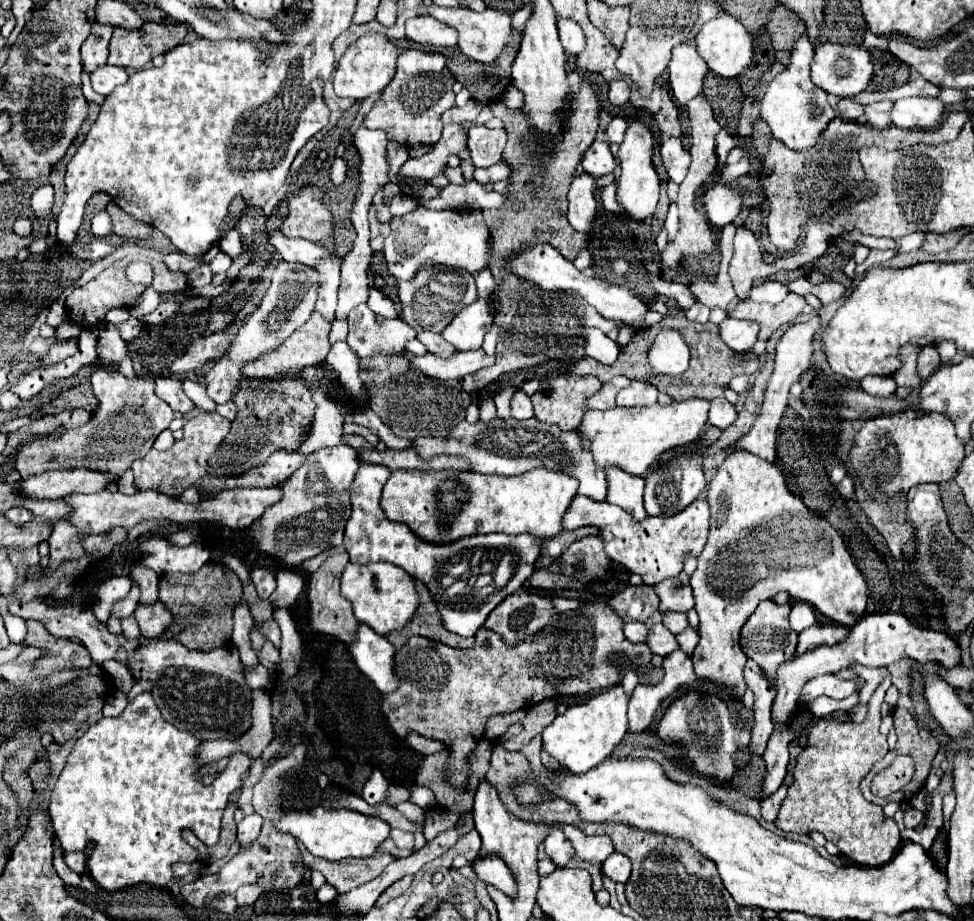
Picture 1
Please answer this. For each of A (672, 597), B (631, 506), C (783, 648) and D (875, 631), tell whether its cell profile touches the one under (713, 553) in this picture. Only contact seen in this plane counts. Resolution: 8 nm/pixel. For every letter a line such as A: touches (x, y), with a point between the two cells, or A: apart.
A: touches (694, 598)
B: apart
C: touches (744, 624)
D: touches (858, 620)

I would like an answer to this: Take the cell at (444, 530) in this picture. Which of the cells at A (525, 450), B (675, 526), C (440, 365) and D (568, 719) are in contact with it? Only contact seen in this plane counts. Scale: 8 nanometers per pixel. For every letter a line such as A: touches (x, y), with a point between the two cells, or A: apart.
A: touches (532, 469)
B: touches (566, 512)
C: apart
D: apart

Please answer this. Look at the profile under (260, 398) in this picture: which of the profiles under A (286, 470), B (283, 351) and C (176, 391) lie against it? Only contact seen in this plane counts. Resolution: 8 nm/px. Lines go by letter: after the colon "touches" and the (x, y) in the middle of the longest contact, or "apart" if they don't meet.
A: touches (254, 468)
B: touches (277, 377)
C: apart

